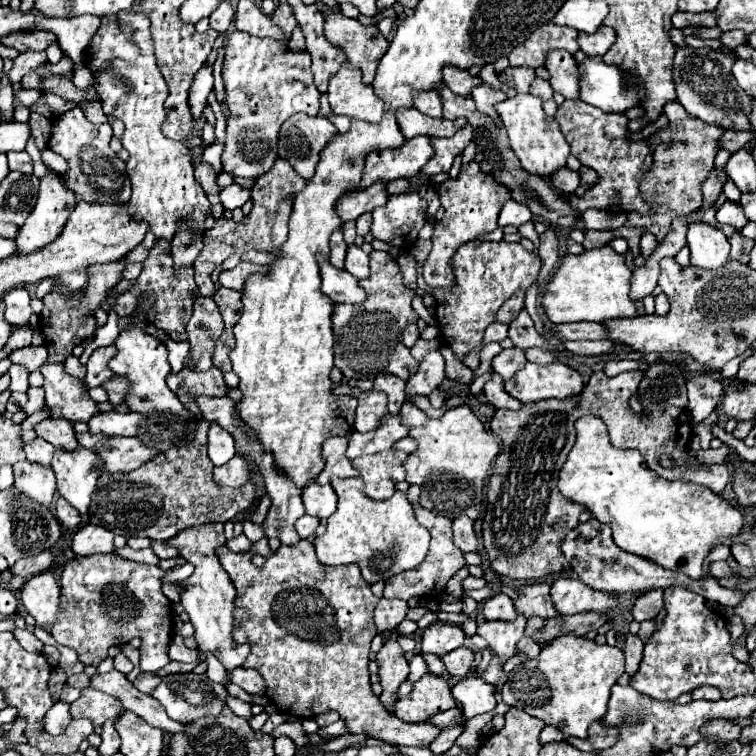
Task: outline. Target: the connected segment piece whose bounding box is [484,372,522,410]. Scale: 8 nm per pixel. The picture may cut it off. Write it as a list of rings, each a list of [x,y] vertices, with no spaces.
[[[492,372],[492,378],[486,382],[486,386],[484,386],[484,396],[486,396],[486,400],[488,400],[494,408],[518,410],[518,408],[522,406],[516,398],[512,398],[512,396],[506,394],[506,390],[504,390],[504,380],[502,380],[496,372]]]

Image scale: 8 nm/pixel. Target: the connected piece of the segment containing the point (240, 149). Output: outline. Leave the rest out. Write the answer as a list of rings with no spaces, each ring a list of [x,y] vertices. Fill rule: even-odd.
[[[234,30],[226,44],[226,62],[222,70],[224,78],[224,106],[228,110],[226,138],[222,150],[222,170],[234,178],[250,178],[266,174],[278,160],[278,132],[286,118],[296,112],[306,112],[308,116],[318,116],[320,112],[320,92],[314,86],[310,72],[308,52],[292,52],[272,38],[250,38]]]

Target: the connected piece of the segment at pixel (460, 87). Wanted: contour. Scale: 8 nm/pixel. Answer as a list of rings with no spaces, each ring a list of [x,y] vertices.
[[[450,64],[442,68],[442,80],[444,80],[444,84],[446,84],[454,94],[464,96],[464,98],[468,98],[470,92],[472,92],[472,88],[480,84],[480,78],[472,76],[468,70],[460,70],[460,68],[450,66]]]

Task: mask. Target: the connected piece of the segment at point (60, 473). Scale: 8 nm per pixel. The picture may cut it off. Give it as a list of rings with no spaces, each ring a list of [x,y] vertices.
[[[82,446],[72,452],[56,448],[50,462],[58,478],[60,496],[66,498],[82,514],[82,524],[88,524],[88,504],[100,476],[100,470],[96,470],[94,466],[100,464],[100,458],[92,450]]]

